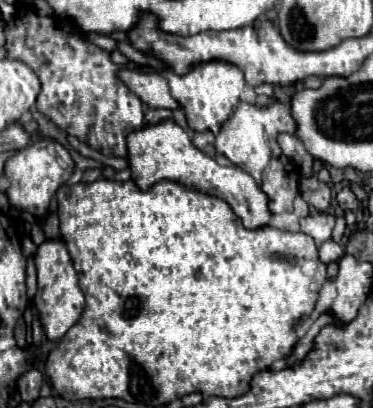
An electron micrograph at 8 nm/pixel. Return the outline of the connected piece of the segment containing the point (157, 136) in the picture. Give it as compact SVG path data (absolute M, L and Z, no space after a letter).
M164 120L162 124L146 126L146 130L142 132L132 132L128 136L128 162L132 170L132 180L142 190L148 190L158 180L174 180L184 184L186 188L226 200L248 230L264 228L270 224L272 218L272 212L268 208L270 200L260 188L260 184L244 168L222 166L214 158L200 152L192 144L190 136L174 120Z

